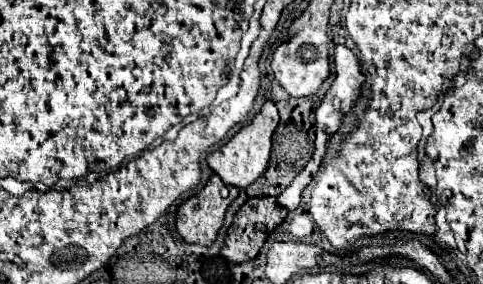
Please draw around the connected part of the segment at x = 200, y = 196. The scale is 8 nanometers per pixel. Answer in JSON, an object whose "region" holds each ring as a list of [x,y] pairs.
{"region":[[[211,175],[207,185],[197,195],[185,199],[179,205],[175,225],[177,233],[187,243],[211,245],[217,239],[217,231],[225,219],[225,209],[239,193],[237,187],[229,185],[229,195],[223,197],[223,187],[225,183],[217,175]]]}

